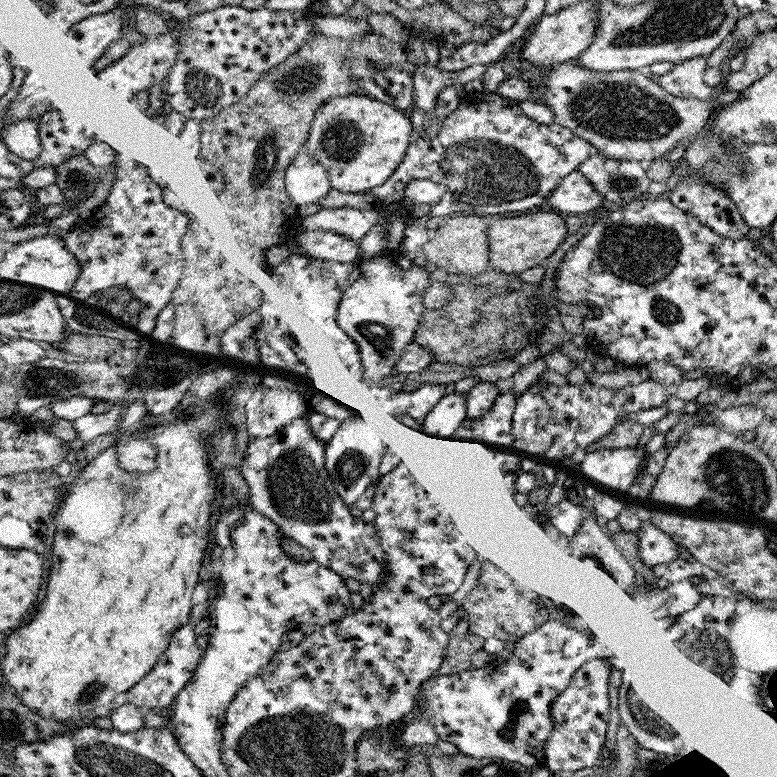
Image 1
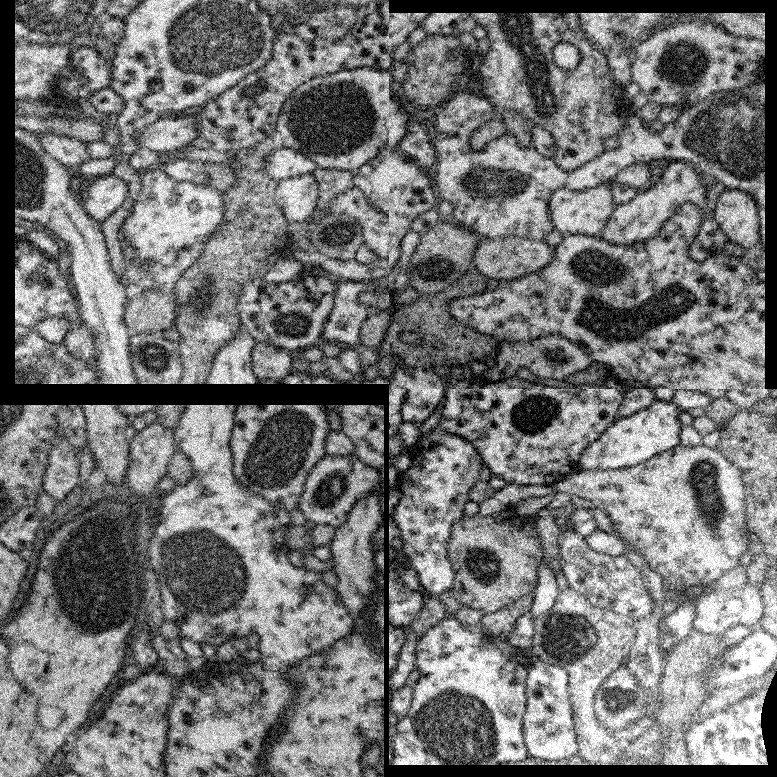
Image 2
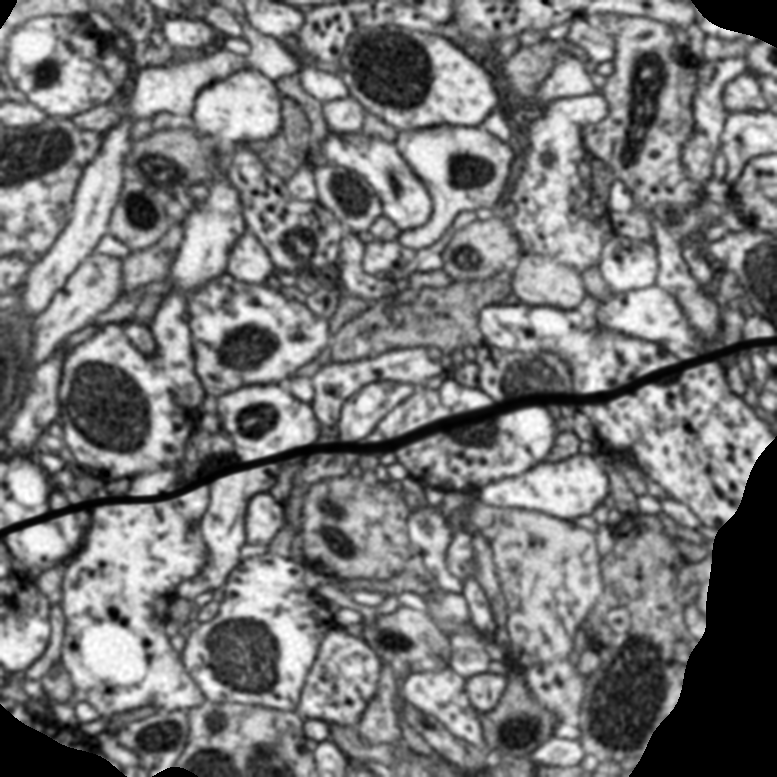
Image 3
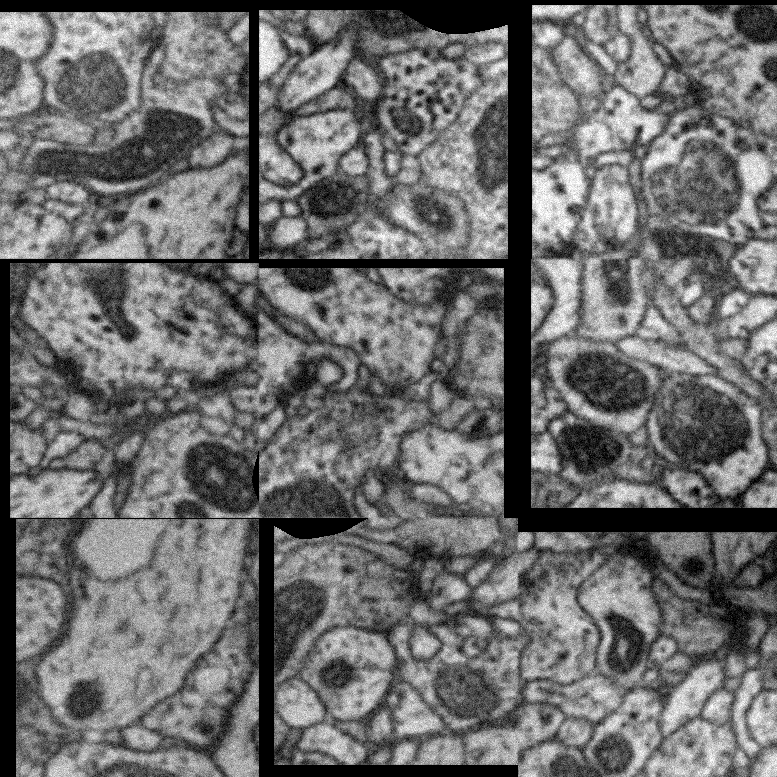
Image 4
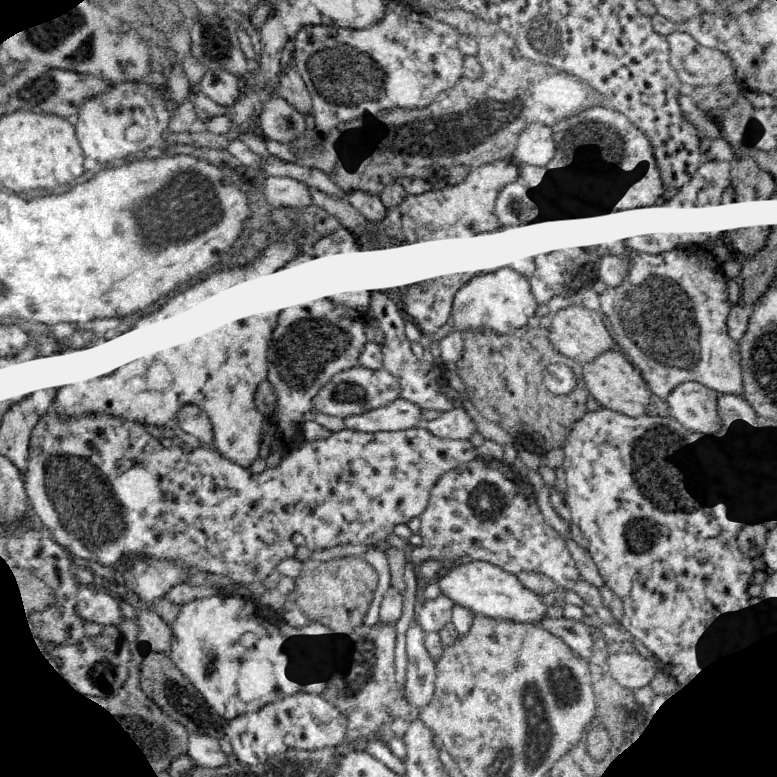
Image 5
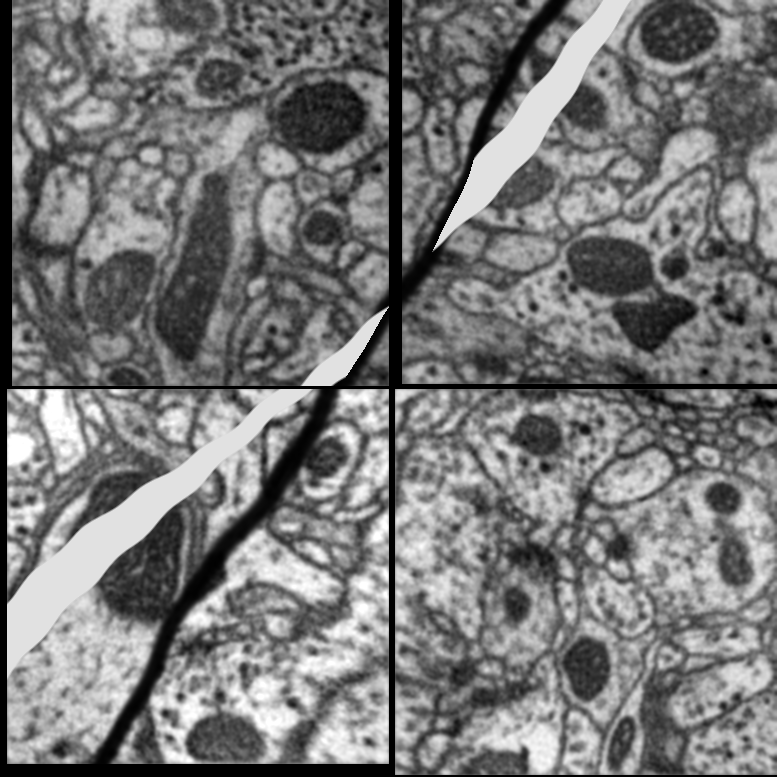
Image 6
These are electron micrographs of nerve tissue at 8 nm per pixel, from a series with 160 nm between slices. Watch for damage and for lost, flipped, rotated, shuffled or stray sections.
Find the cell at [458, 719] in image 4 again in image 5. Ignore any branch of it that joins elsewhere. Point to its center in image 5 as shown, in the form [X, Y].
[670, 315]

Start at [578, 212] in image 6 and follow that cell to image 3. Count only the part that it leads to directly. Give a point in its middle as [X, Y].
[626, 265]

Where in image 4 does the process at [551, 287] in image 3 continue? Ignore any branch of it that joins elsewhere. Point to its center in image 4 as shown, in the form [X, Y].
[500, 759]

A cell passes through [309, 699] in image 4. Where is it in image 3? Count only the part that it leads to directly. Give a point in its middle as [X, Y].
[321, 85]

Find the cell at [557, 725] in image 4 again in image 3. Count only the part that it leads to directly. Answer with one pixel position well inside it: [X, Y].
[251, 262]

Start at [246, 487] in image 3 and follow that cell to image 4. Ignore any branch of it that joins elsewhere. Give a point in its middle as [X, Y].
[687, 701]

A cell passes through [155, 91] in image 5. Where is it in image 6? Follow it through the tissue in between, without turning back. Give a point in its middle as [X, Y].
[21, 509]

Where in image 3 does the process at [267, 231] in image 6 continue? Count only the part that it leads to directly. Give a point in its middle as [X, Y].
[347, 116]

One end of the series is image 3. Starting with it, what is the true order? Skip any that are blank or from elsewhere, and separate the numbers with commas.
3, 2, 6, 5, 1, 4

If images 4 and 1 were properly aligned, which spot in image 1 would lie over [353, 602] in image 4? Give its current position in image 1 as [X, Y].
[368, 79]

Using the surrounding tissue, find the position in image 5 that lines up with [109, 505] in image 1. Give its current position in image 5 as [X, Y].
[164, 193]

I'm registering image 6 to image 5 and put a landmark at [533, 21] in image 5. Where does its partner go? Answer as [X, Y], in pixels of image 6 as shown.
[176, 68]

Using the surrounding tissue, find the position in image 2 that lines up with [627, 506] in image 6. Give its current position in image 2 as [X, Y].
[607, 479]

